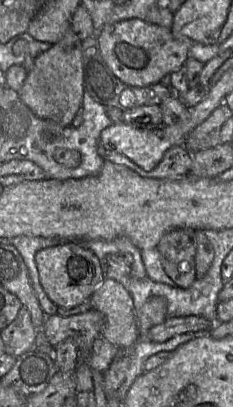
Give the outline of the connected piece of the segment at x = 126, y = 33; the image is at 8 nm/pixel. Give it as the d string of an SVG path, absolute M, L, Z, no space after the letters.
M132 18L104 26L96 33L100 54L112 73L123 83L134 87L146 87L162 81L172 72L181 68L189 54L191 41L173 36L170 28L147 23L141 19Z

